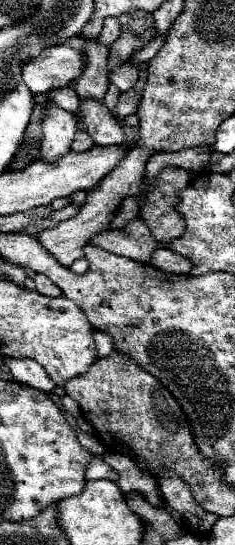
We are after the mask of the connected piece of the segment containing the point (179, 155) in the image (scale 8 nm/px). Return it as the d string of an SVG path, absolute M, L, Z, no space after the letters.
M207 146L179 150L179 152L161 152L147 162L147 178L153 180L153 176L157 176L159 170L165 166L179 166L185 170L201 170L209 164L209 156L211 156L211 148L207 148Z

